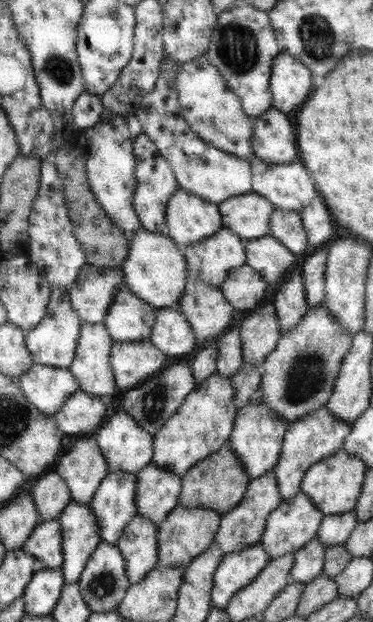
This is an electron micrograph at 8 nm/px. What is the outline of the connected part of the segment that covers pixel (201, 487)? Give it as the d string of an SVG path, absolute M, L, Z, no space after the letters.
M227 441L216 453L205 457L203 461L198 461L181 477L180 506L212 509L223 516L239 505L251 477L246 473L245 467L231 447L230 441Z

